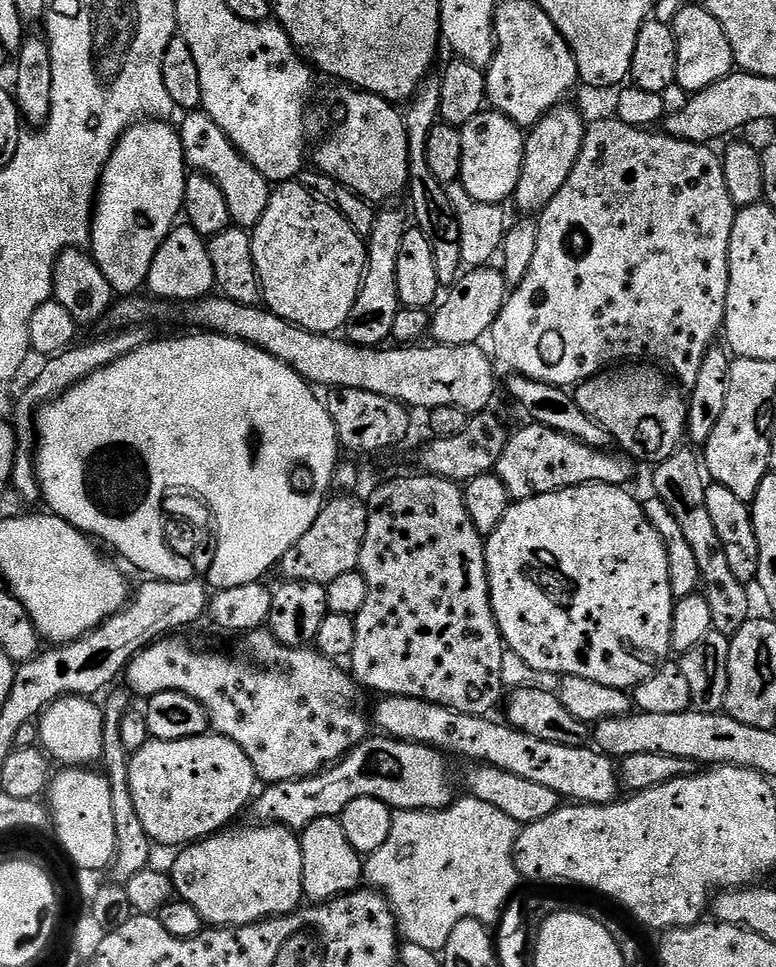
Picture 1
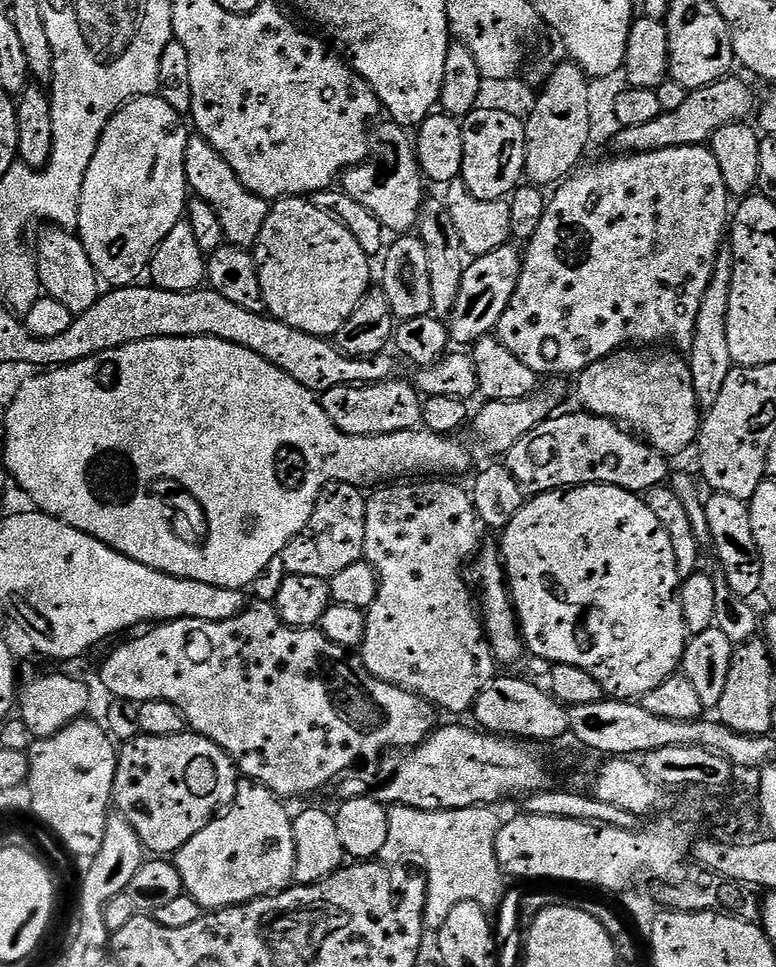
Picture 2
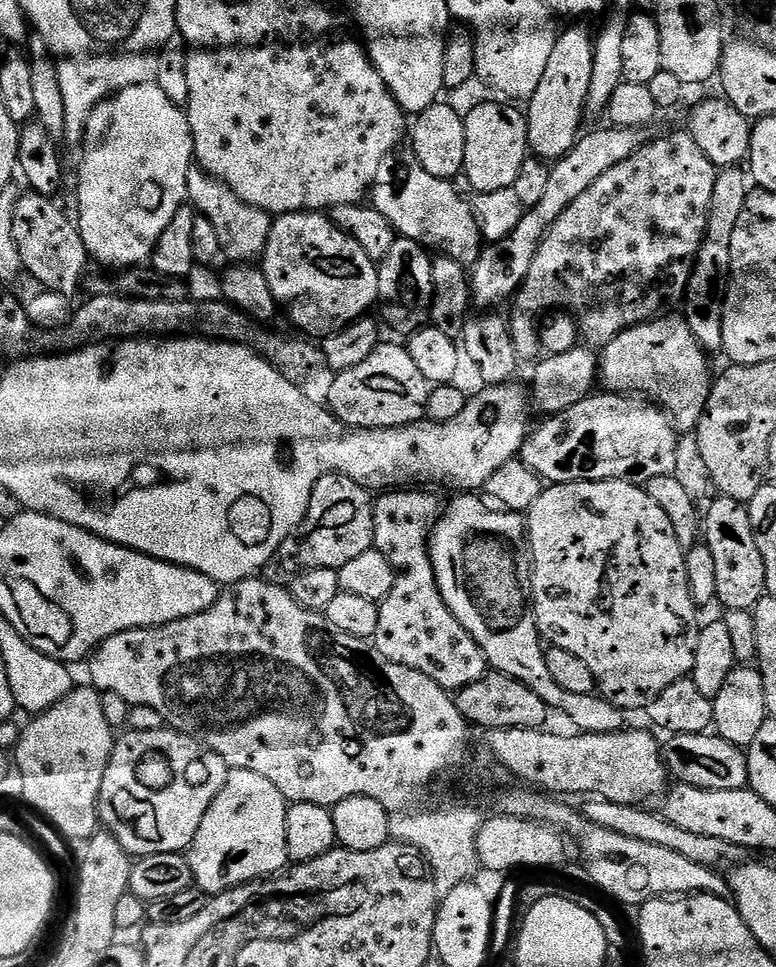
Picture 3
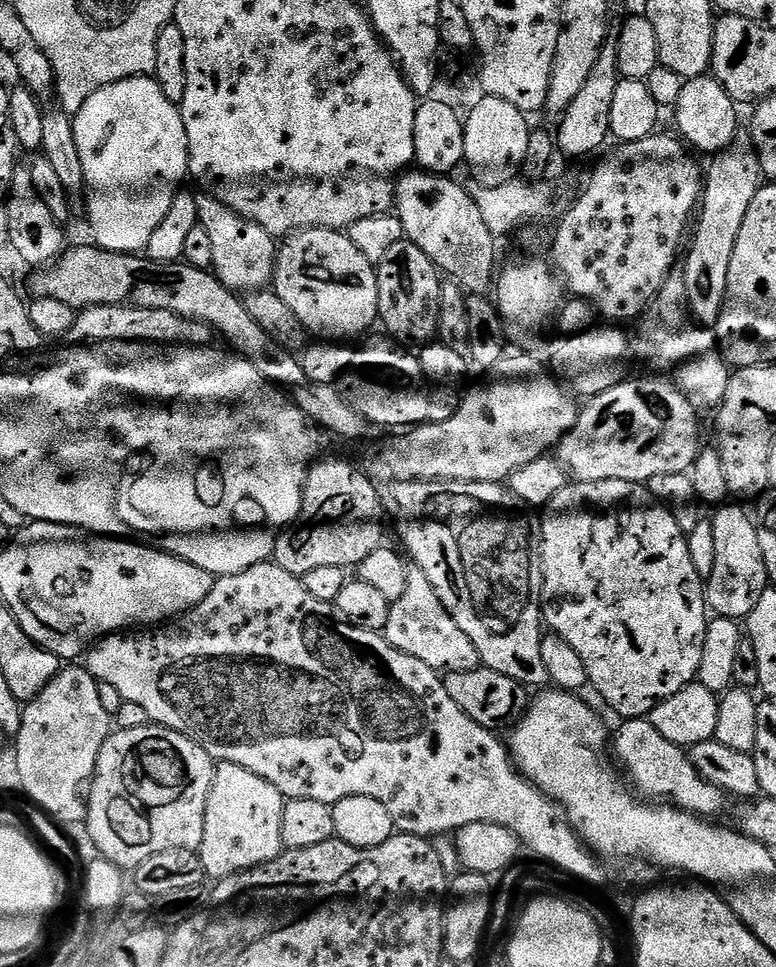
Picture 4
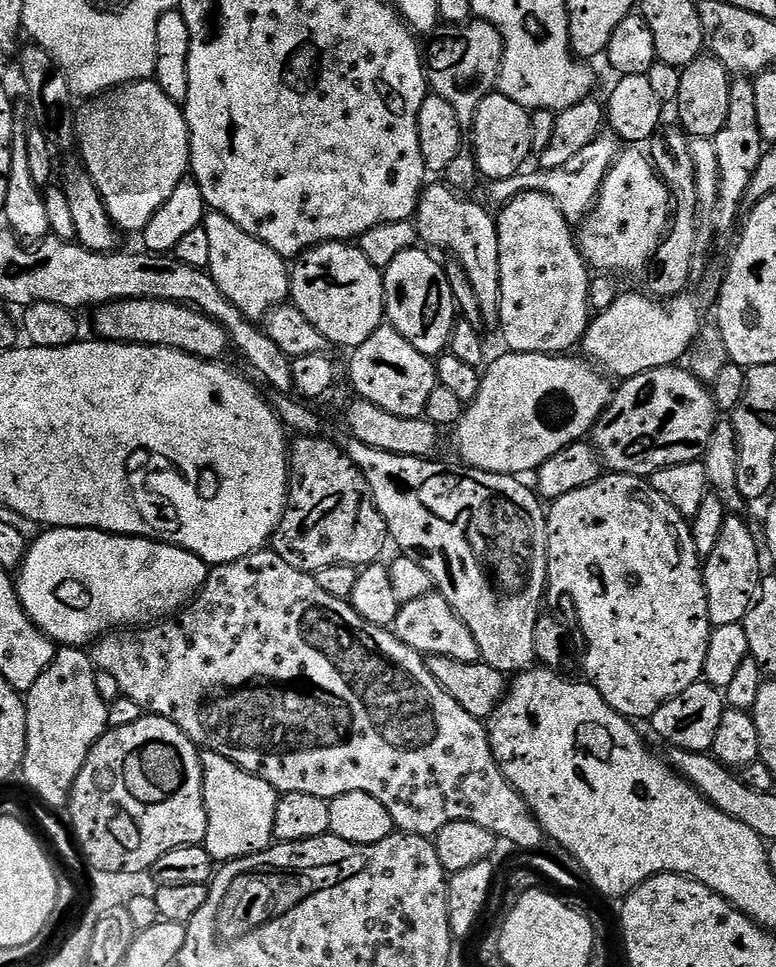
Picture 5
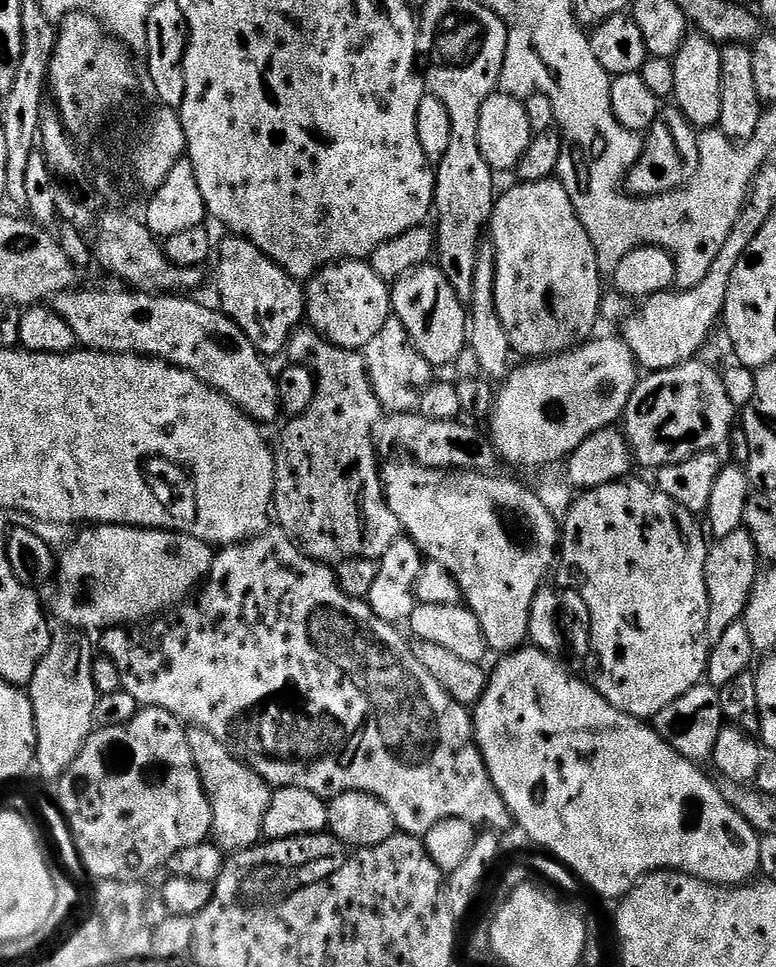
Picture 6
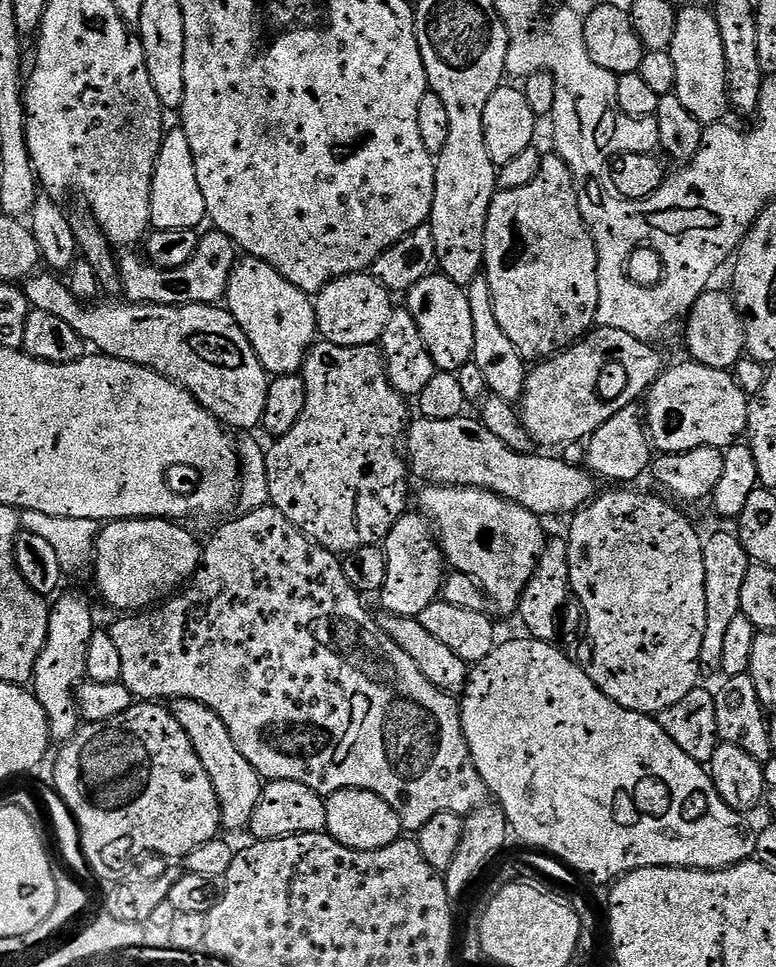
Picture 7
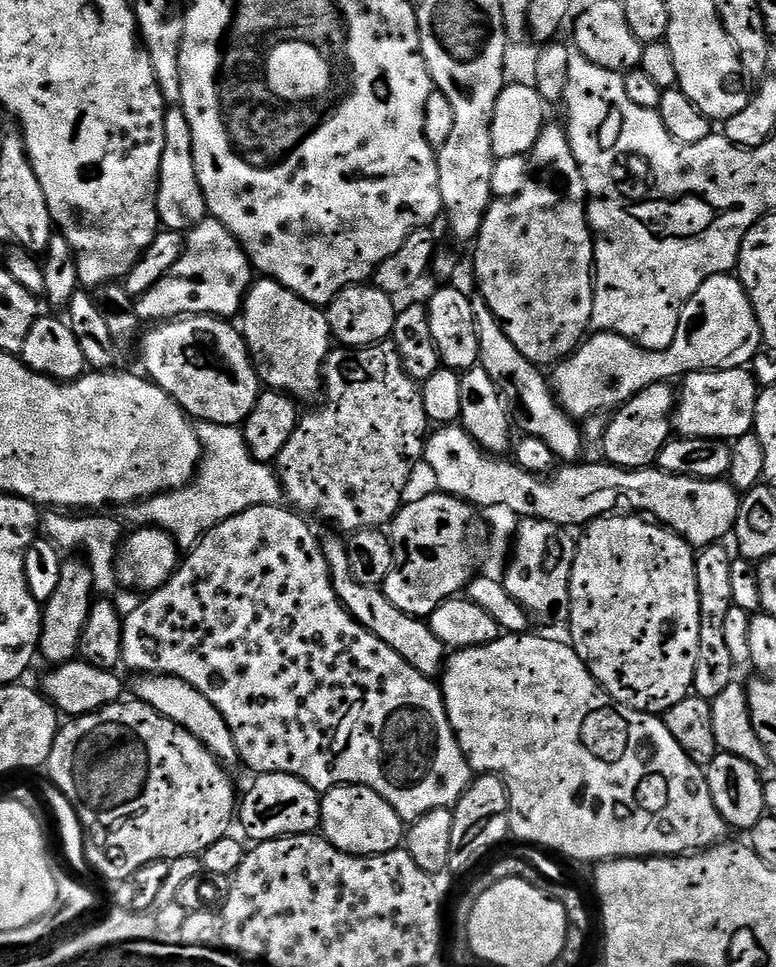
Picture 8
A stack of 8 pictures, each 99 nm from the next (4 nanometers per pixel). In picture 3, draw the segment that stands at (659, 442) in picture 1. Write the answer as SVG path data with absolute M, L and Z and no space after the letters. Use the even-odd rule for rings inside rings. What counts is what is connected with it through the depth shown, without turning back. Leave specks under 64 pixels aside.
M661 314L655 320L647 320L645 324L622 330L622 334L618 334L608 344L603 345L598 356L598 380L601 385L605 384L608 387L605 389L609 393L635 394L637 397L647 398L668 413L673 425L681 433L692 434L700 425L700 419L712 393L714 371L712 372L711 366L708 365L708 360L709 353L705 352L698 338L694 338L683 315Z

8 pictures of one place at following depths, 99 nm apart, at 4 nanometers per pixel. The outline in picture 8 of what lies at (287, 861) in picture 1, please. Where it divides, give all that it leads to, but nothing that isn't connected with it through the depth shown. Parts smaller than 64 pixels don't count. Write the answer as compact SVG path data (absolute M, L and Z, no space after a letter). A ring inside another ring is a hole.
M140 674L137 680L130 684L130 692L143 704L149 704L158 714L182 726L194 738L202 741L216 755L216 759L225 765L237 763L236 743L230 734L230 726L226 726L226 718L222 718L219 710L211 704L194 686L182 682L182 678L174 678L163 674Z

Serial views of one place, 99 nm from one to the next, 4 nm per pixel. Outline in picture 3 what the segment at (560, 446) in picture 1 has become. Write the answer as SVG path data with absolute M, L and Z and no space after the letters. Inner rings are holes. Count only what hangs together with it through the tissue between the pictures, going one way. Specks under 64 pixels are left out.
M632 394L603 395L590 395L564 412L549 415L541 428L533 427L524 439L518 459L549 485L573 484L579 480L647 482L650 478L673 475L680 460L681 437L668 413L647 399Z

